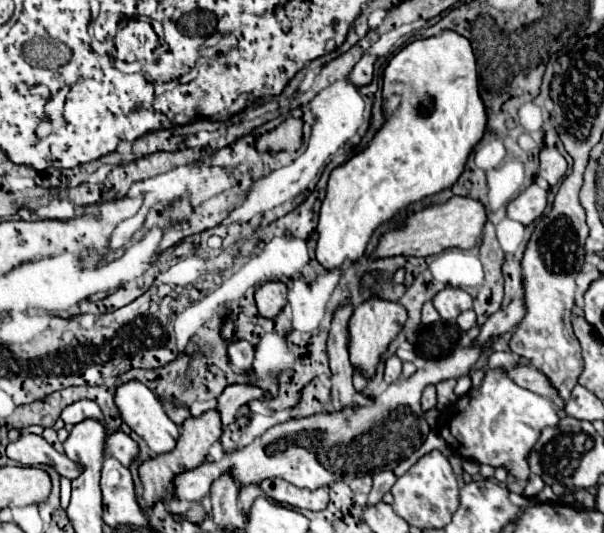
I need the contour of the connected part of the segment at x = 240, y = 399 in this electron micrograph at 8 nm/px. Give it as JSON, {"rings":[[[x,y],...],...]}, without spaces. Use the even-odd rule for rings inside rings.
{"rings":[[[230,385],[224,389],[224,393],[216,399],[214,409],[220,413],[222,425],[230,425],[236,421],[236,411],[240,405],[252,401],[252,399],[264,399],[264,391],[254,385]]]}

